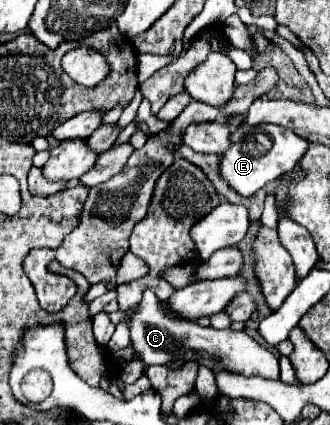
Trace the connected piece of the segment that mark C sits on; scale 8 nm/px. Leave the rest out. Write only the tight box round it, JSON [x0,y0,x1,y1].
[109,289,279,377]

